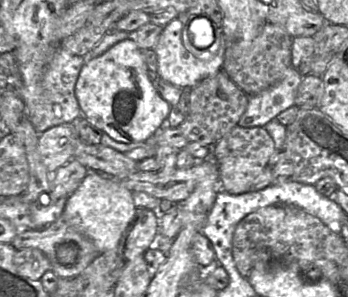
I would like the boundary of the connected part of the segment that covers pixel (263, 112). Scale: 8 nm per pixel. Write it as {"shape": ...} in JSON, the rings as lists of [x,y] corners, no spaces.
{"shape":[[[291,65],[278,82],[258,94],[249,95],[248,106],[238,125],[244,128],[264,127],[281,112],[294,106],[302,78]]]}

